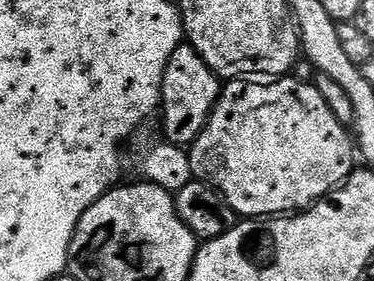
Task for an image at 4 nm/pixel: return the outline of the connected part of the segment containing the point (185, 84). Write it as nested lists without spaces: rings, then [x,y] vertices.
[[[182,46],[175,50],[165,72],[165,82],[161,85],[163,112],[165,108],[165,132],[169,136],[196,137],[209,122],[217,101],[223,95],[222,81],[209,69],[207,62],[191,46]]]

